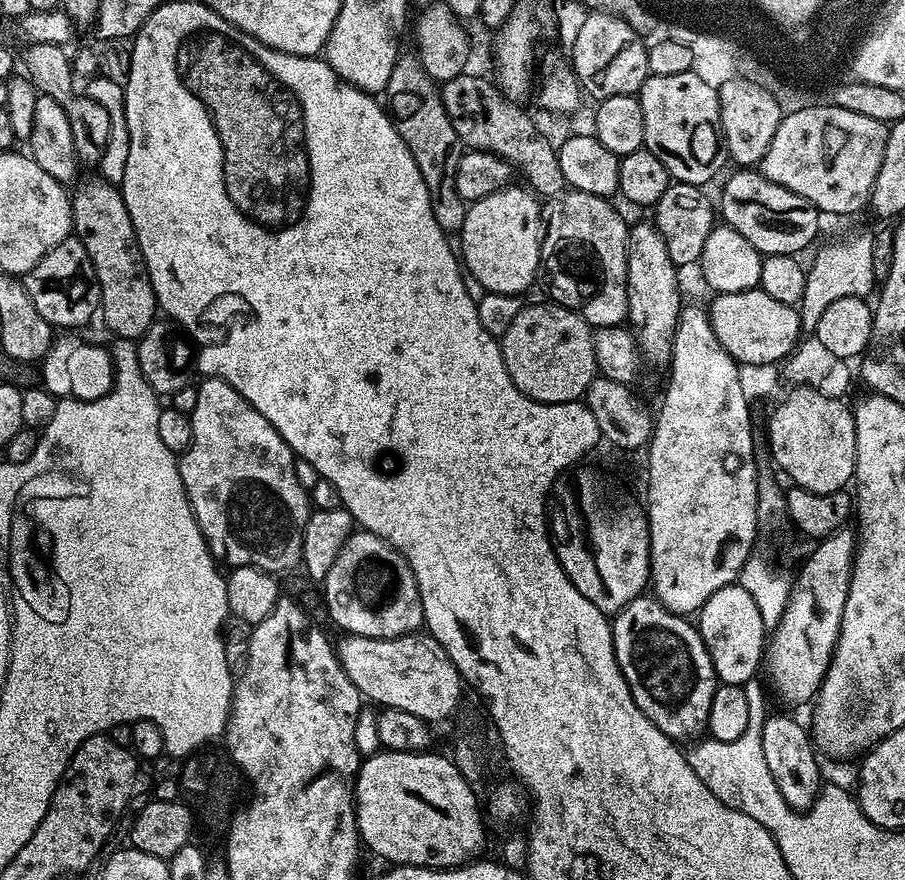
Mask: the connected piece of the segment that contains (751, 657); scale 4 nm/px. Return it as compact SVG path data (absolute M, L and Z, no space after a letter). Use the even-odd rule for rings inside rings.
M733 582L719 588L700 607L698 619L699 634L712 659L717 681L720 684L747 685L747 680L761 671L766 651L766 629L754 598L750 598L739 583Z

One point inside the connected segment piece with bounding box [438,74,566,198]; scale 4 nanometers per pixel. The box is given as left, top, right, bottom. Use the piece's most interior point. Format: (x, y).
(485, 121)

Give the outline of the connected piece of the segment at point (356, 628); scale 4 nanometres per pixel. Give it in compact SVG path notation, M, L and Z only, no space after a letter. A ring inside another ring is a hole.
M353 531L342 554L322 582L328 616L345 633L379 640L393 640L421 631L424 611L420 587L403 556L372 532Z

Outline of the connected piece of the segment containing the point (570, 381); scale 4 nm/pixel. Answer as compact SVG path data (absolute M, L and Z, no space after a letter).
M555 302L547 303L532 304L529 308L528 305L521 307L514 322L510 322L506 334L499 337L498 343L506 370L514 386L518 386L522 394L543 404L565 404L571 400L580 400L589 384L598 376L592 346L594 329L584 321L584 317L576 308L563 308Z

